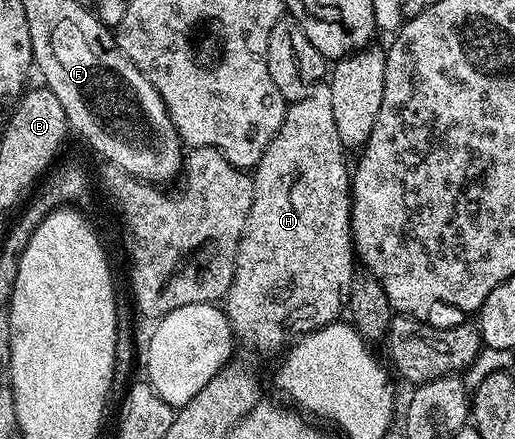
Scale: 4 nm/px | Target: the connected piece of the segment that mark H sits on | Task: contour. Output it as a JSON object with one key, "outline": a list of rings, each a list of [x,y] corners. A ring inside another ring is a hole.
{"outline":[[[326,82],[316,83],[314,89],[301,101],[290,104],[285,113],[285,121],[281,121],[281,129],[269,141],[261,161],[253,169],[255,188],[253,189],[253,205],[249,209],[249,221],[245,225],[245,233],[239,242],[235,258],[235,276],[225,296],[227,319],[231,323],[231,331],[240,344],[243,343],[251,351],[279,351],[296,342],[311,331],[321,329],[325,325],[336,322],[339,314],[347,311],[347,302],[351,286],[357,274],[357,256],[353,250],[351,238],[351,175],[349,163],[345,156],[345,148],[341,137],[337,137],[337,125],[333,121],[333,104],[329,98],[329,86]]]}

